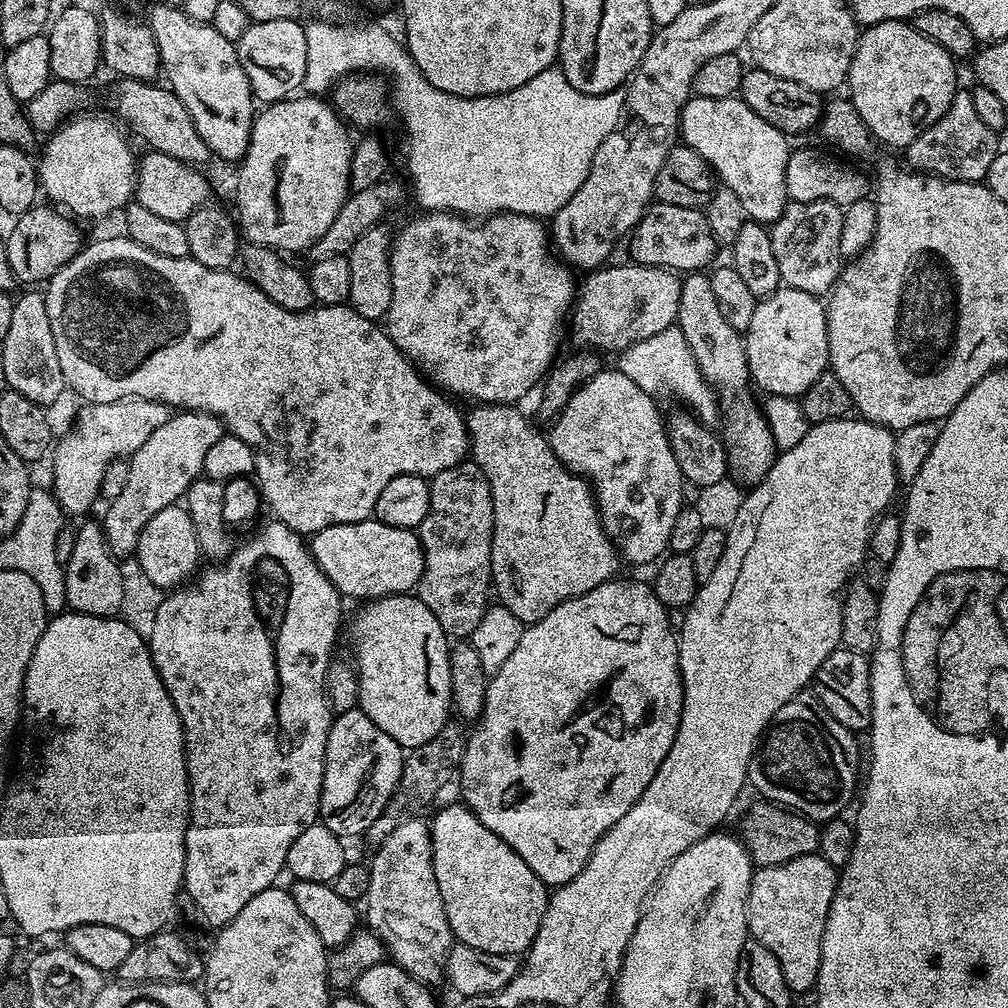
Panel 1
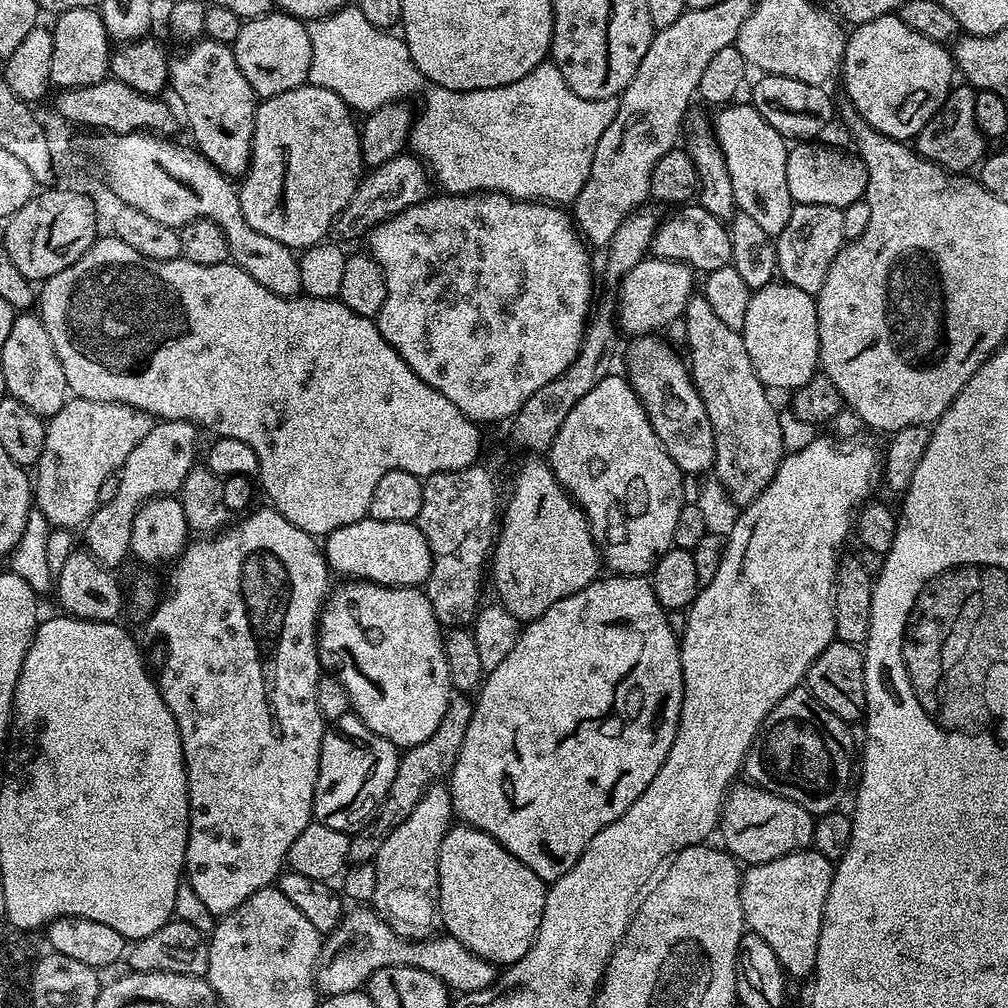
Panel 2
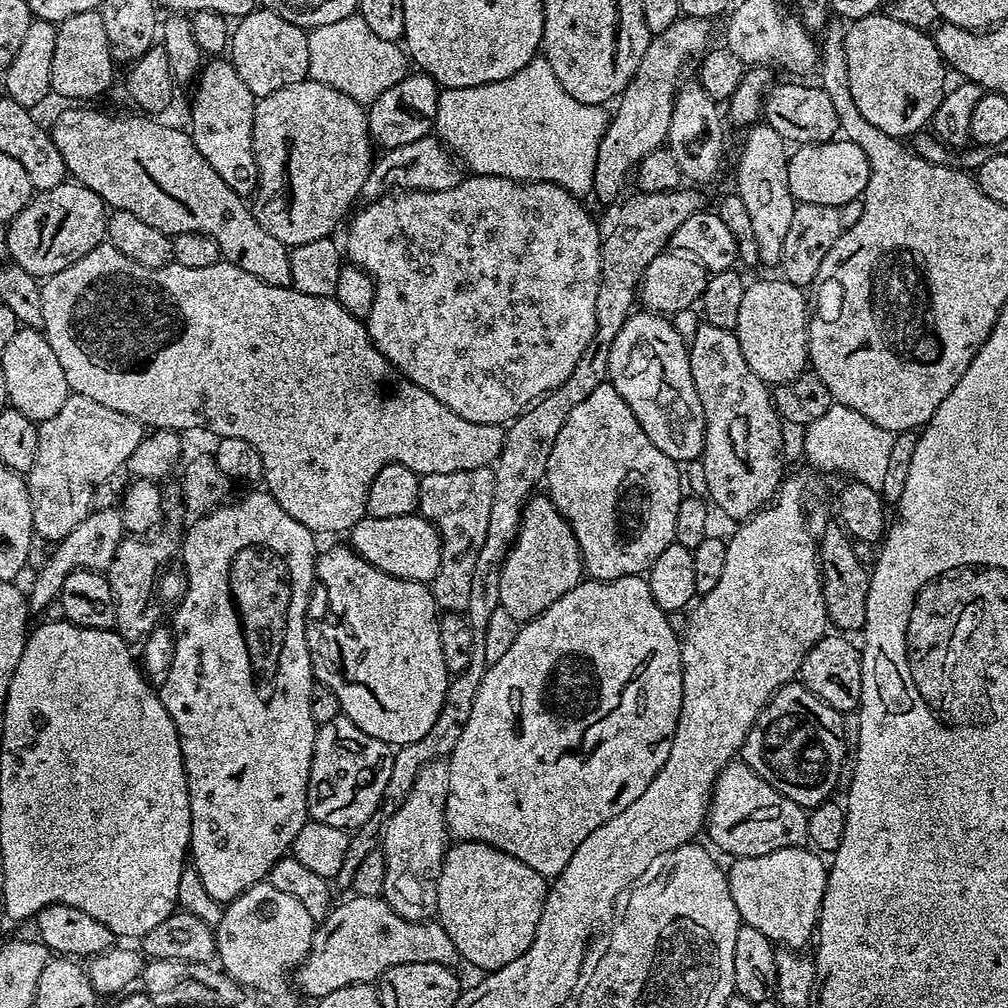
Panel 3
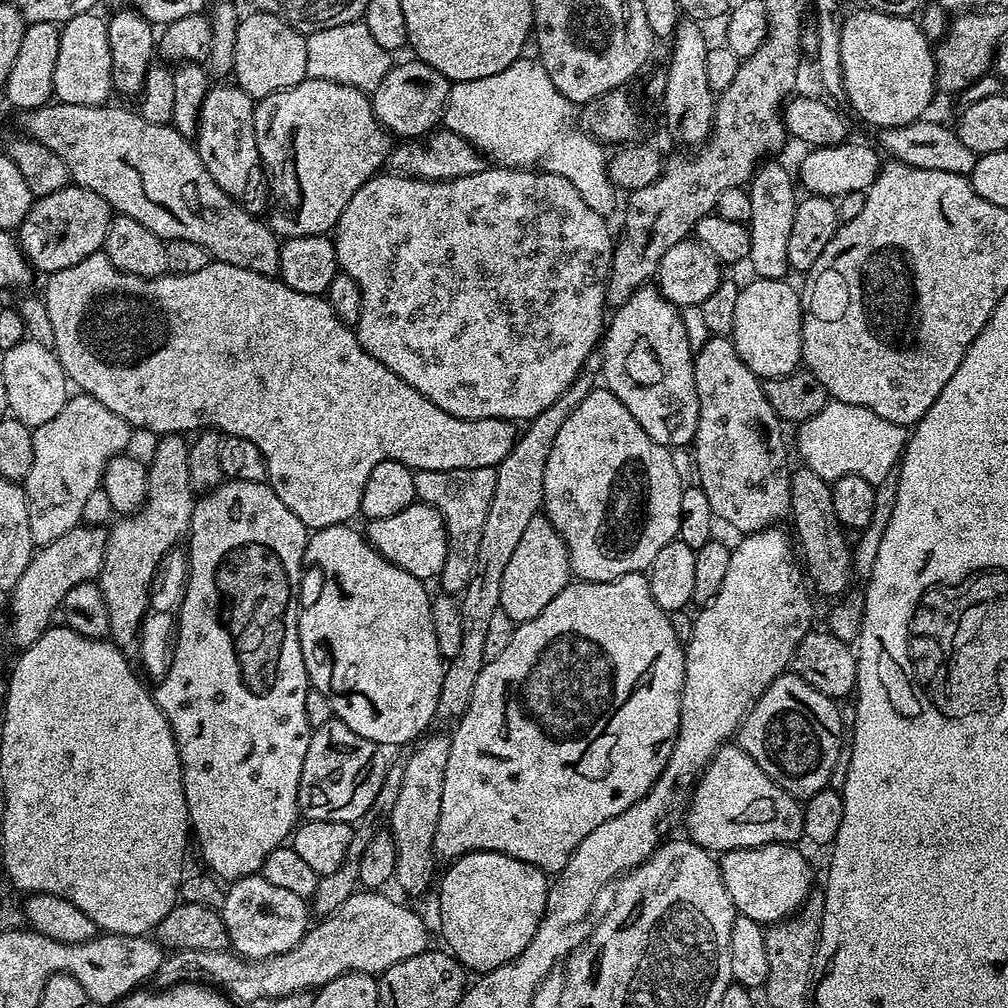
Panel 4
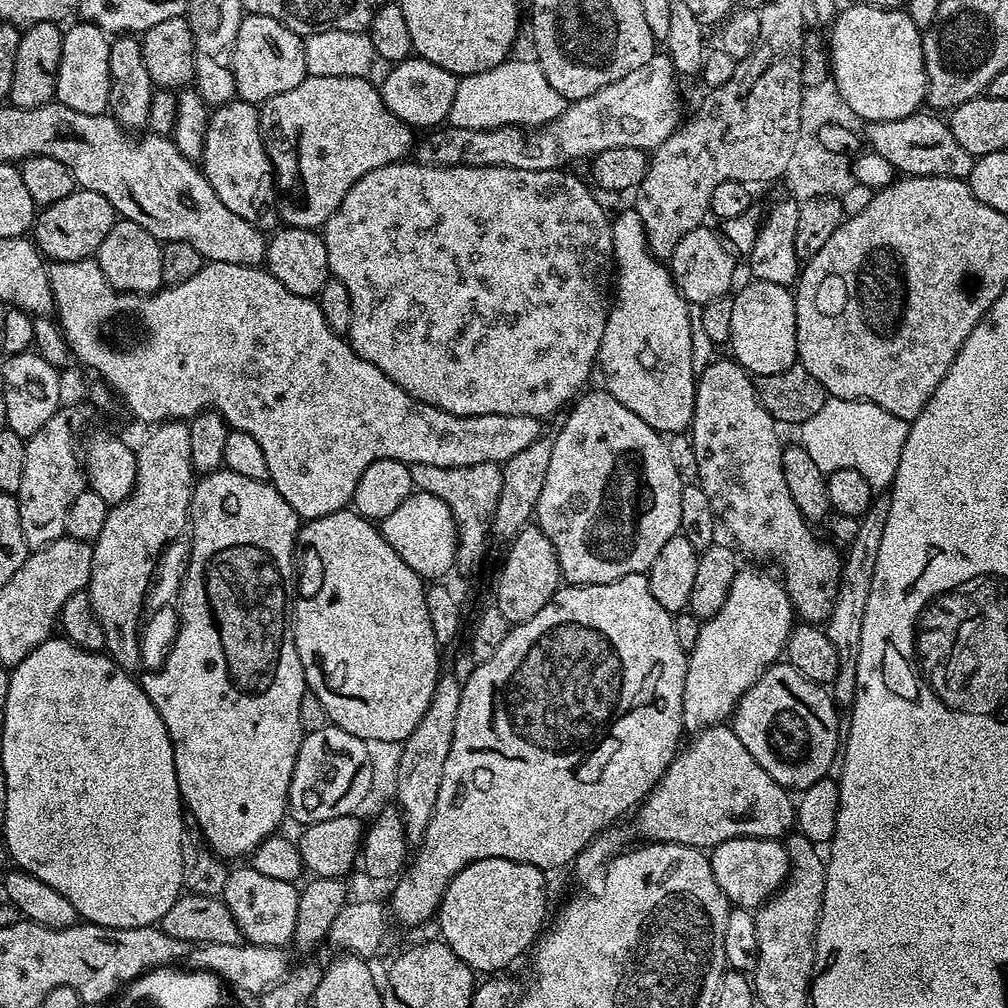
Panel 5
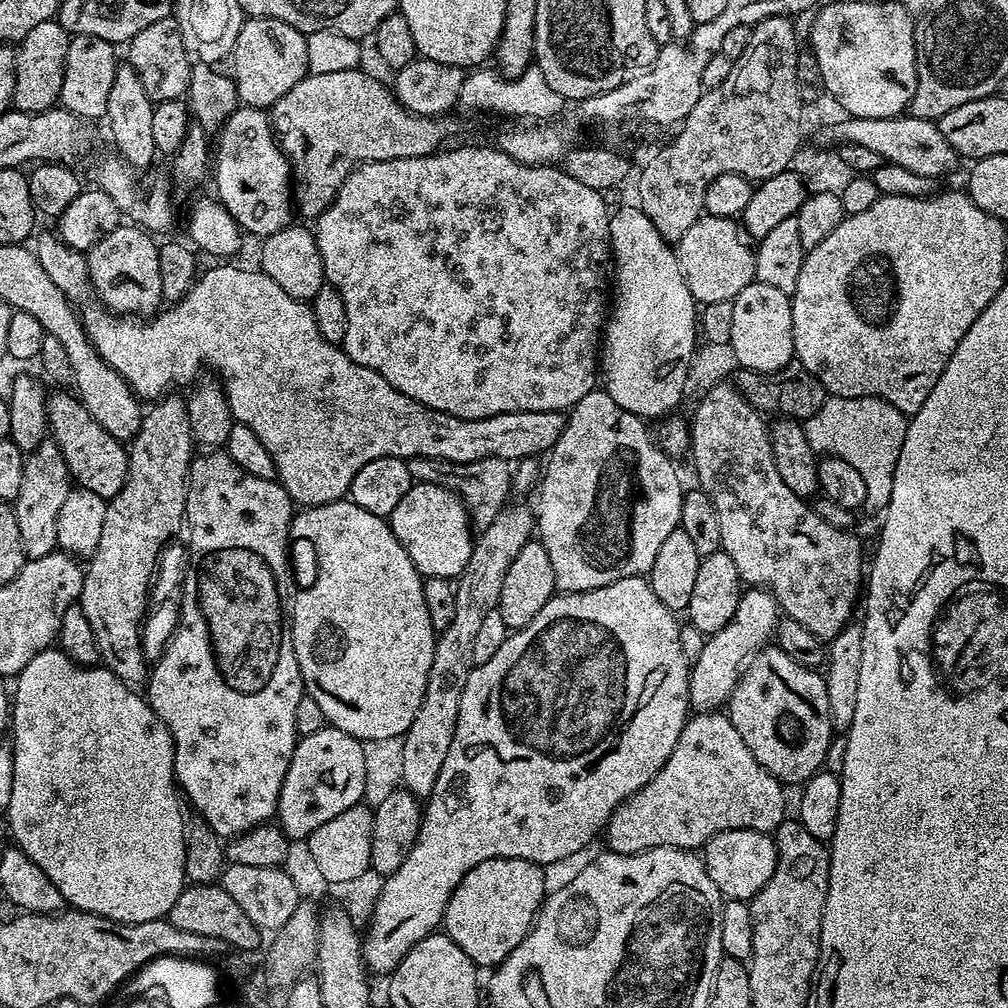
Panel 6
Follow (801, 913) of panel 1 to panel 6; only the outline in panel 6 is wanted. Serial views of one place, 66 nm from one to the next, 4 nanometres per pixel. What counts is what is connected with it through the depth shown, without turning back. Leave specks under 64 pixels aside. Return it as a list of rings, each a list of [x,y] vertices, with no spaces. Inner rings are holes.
[[[722,830],[722,834],[714,834],[714,838],[705,842],[702,859],[704,869],[710,874],[710,882],[718,886],[721,897],[751,902],[758,890],[770,882],[770,874],[774,874],[776,842],[769,833],[758,830]]]

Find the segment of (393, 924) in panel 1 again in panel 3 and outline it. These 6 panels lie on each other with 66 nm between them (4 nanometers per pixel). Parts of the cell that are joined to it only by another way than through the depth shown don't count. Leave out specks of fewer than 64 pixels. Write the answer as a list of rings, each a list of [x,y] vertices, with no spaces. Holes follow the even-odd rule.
[[[447,759],[435,760],[414,778],[414,786],[406,802],[387,820],[383,827],[382,851],[386,862],[386,886],[383,899],[407,920],[428,922],[436,916],[438,878],[442,874],[446,845],[449,843],[446,826],[446,802],[450,796],[450,770]]]

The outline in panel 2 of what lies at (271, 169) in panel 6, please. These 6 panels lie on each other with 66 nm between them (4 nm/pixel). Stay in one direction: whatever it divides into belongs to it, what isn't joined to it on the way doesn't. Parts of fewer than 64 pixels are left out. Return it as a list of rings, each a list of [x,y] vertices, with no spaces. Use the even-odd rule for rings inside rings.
[[[200,38],[195,42],[189,43],[188,48],[180,57],[173,59],[168,65],[168,78],[170,81],[171,91],[176,91],[178,99],[184,103],[184,116],[188,119],[188,128],[192,131],[191,143],[194,145],[197,152],[204,155],[205,158],[216,167],[217,170],[224,173],[229,178],[240,178],[248,171],[248,164],[252,161],[252,135],[254,134],[254,118],[256,117],[256,106],[258,103],[258,97],[255,90],[250,86],[250,82],[246,82],[246,74],[242,74],[242,70],[238,68],[238,62],[236,61],[236,55],[232,53],[231,47],[224,44],[220,40],[214,40],[211,38]]]

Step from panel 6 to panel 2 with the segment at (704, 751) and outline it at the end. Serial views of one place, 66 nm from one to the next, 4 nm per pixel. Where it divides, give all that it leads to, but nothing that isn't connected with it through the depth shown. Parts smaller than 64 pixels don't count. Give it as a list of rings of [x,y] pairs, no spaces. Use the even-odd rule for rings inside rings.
[[[744,782],[741,788],[733,787],[727,793],[718,825],[718,837],[723,851],[736,857],[741,865],[751,866],[774,862],[774,858],[811,849],[815,825],[812,813],[802,806],[765,788],[758,788],[751,782]]]

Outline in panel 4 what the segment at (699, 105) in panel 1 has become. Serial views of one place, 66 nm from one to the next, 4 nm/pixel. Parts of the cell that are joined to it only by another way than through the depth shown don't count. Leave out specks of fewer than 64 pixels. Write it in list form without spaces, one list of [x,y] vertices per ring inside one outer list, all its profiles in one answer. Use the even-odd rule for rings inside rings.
[[[765,162],[756,169],[746,191],[750,198],[750,218],[746,222],[750,234],[747,263],[761,280],[782,280],[789,275],[786,250],[790,243],[790,226],[794,226],[794,210],[798,203],[794,176],[776,162]]]

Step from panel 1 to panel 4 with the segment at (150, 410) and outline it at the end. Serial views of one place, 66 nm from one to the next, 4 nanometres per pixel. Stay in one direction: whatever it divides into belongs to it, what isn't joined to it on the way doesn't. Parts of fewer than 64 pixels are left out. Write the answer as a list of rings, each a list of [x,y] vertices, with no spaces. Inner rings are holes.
[[[83,394],[69,395],[62,410],[33,431],[34,466],[30,466],[30,474],[22,481],[33,545],[54,542],[81,523],[86,498],[101,487],[104,467],[127,449],[124,447],[132,435],[132,425],[118,418],[114,410],[106,410],[93,396]]]

